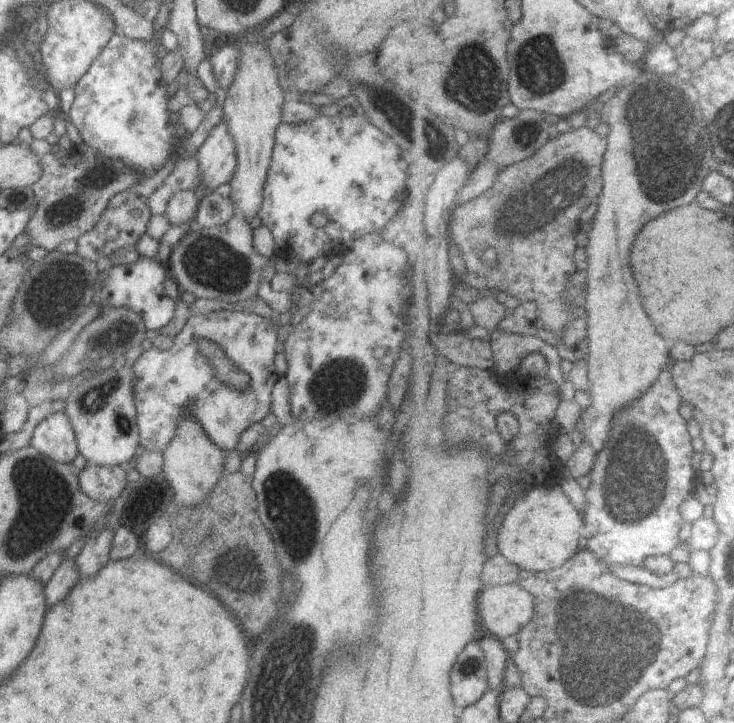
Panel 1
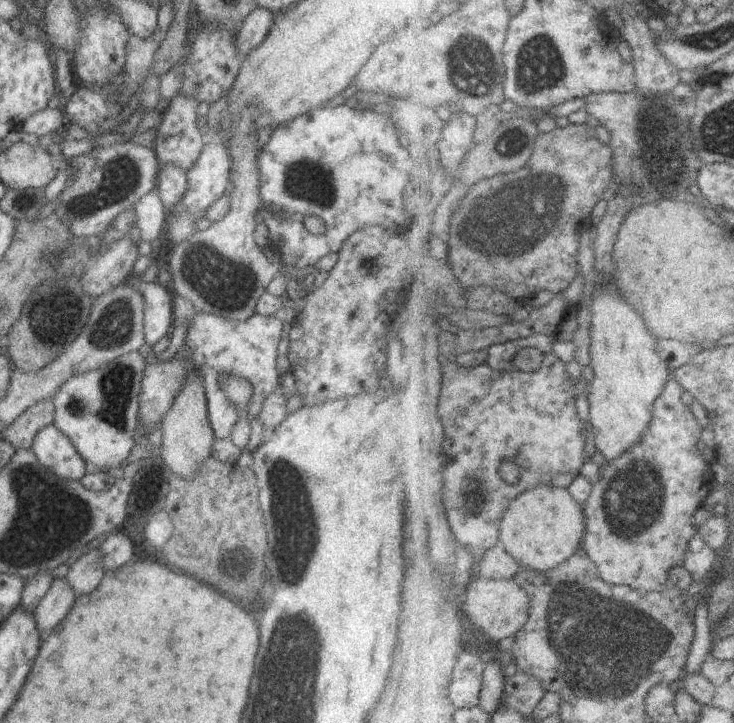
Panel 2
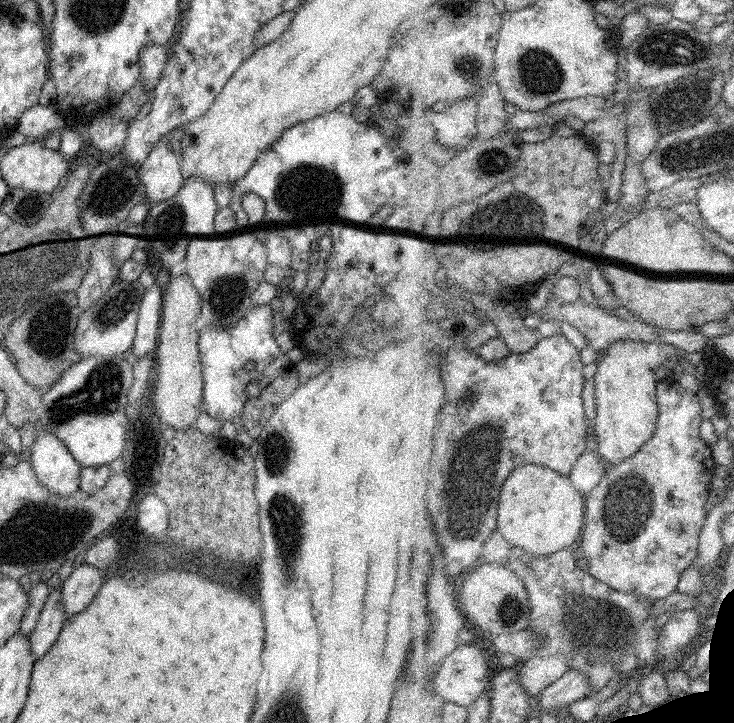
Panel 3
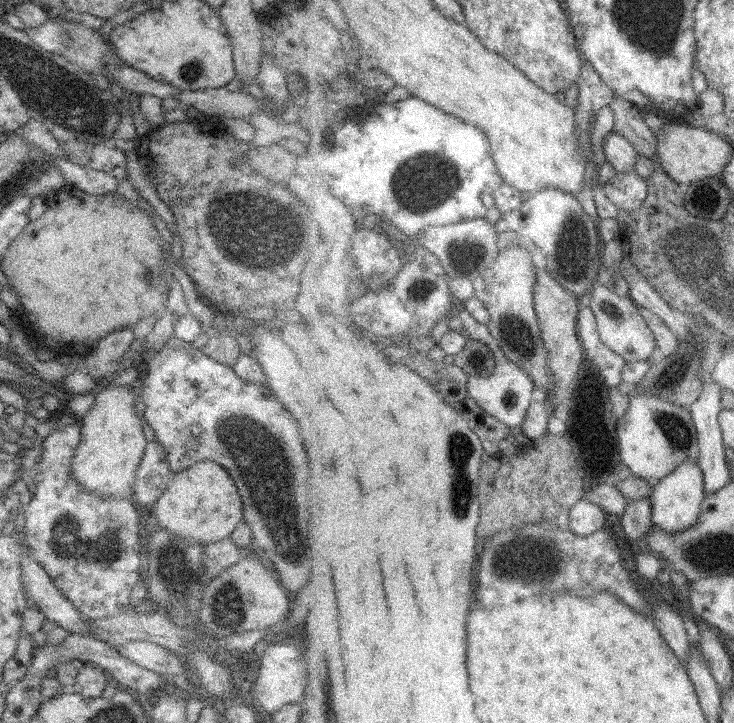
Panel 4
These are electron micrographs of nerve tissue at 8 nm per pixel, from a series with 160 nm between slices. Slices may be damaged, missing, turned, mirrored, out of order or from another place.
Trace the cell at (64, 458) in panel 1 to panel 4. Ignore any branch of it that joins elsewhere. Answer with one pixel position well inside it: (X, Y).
(675, 501)

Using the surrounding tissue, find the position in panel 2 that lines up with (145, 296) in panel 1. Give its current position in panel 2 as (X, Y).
(145, 296)

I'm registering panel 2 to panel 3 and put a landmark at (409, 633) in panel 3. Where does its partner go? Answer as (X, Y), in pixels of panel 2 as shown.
(409, 637)

